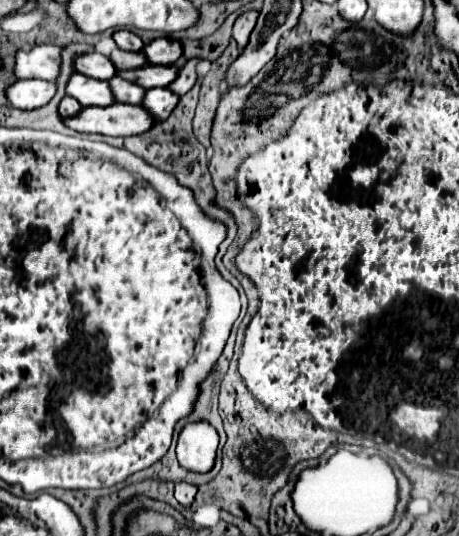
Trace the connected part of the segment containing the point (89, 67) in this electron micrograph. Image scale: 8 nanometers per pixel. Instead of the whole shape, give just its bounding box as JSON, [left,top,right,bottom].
[73,52,117,80]

